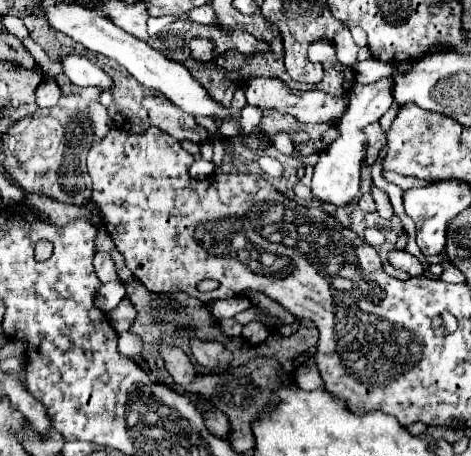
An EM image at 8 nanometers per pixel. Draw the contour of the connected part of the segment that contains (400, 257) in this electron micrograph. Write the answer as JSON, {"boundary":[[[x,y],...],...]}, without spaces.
{"boundary":[[[407,250],[389,252],[389,264],[399,268],[399,270],[403,270],[403,272],[407,272],[409,276],[421,276],[423,274],[421,262],[413,254],[409,254]]]}

